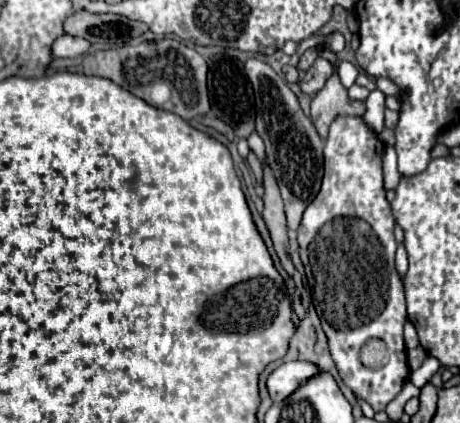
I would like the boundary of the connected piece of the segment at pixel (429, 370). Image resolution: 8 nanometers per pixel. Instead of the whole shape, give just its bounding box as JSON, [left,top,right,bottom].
[410,355,441,388]

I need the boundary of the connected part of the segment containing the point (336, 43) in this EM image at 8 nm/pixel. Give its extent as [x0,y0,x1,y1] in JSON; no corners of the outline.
[325,32,345,53]

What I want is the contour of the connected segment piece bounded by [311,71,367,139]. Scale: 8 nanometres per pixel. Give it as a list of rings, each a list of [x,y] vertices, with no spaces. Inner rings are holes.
[[[337,71],[327,79],[325,87],[311,101],[313,125],[321,139],[327,137],[329,125],[337,115],[363,115],[365,111],[367,109],[363,101],[351,101],[347,89],[339,81]]]

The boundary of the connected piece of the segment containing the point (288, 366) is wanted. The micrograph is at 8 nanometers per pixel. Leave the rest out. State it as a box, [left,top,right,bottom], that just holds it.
[267,361,319,403]

